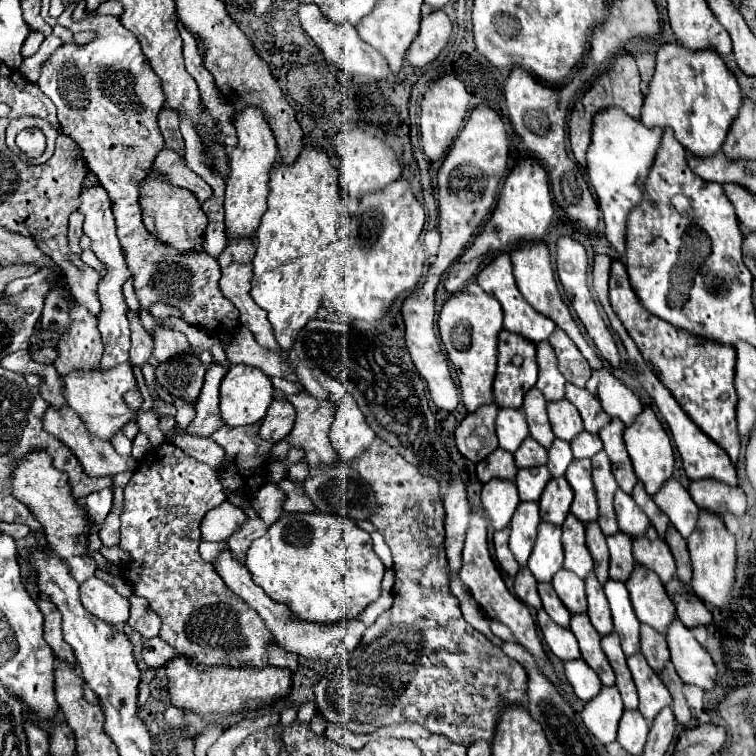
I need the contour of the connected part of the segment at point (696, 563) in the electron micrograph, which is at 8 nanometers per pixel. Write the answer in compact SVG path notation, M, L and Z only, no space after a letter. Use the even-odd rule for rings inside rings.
M707 510L699 512L699 522L687 538L693 578L691 586L695 594L713 606L725 606L731 600L731 588L735 582L735 536L725 528L723 518L715 518L715 514L707 514Z

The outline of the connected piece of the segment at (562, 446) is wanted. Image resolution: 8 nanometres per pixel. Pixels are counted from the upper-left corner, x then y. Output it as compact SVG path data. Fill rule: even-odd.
M555 438L555 442L551 444L551 448L549 448L547 452L549 452L547 468L549 468L551 476L553 476L553 478L563 476L563 474L565 474L565 470L567 470L567 466L569 466L569 464L571 464L571 460L573 460L573 452L571 452L569 442Z

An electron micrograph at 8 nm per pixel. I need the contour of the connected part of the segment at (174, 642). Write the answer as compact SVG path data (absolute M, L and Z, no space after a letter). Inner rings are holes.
M161 444L149 450L139 462L125 486L125 510L121 514L121 544L119 548L131 554L131 562L123 564L123 576L131 582L137 596L147 598L149 608L161 618L161 638L177 650L177 656L189 658L201 666L267 666L267 646L275 642L271 630L259 614L249 608L233 590L225 586L221 576L211 564L199 556L201 542L201 518L213 506L219 506L225 498L223 486L217 480L213 468L187 456L175 444Z

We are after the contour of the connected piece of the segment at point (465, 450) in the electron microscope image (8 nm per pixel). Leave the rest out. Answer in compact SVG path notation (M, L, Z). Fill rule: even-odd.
M487 404L467 414L463 422L455 428L455 442L459 452L475 464L487 458L497 448L495 416L497 406Z

